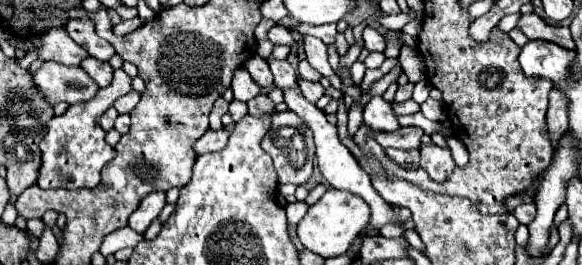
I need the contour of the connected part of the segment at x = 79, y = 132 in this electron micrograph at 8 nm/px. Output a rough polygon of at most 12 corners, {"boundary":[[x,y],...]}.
{"boundary":[[110,86],[48,122],[40,188],[94,188],[116,154],[98,116],[132,92]]}

